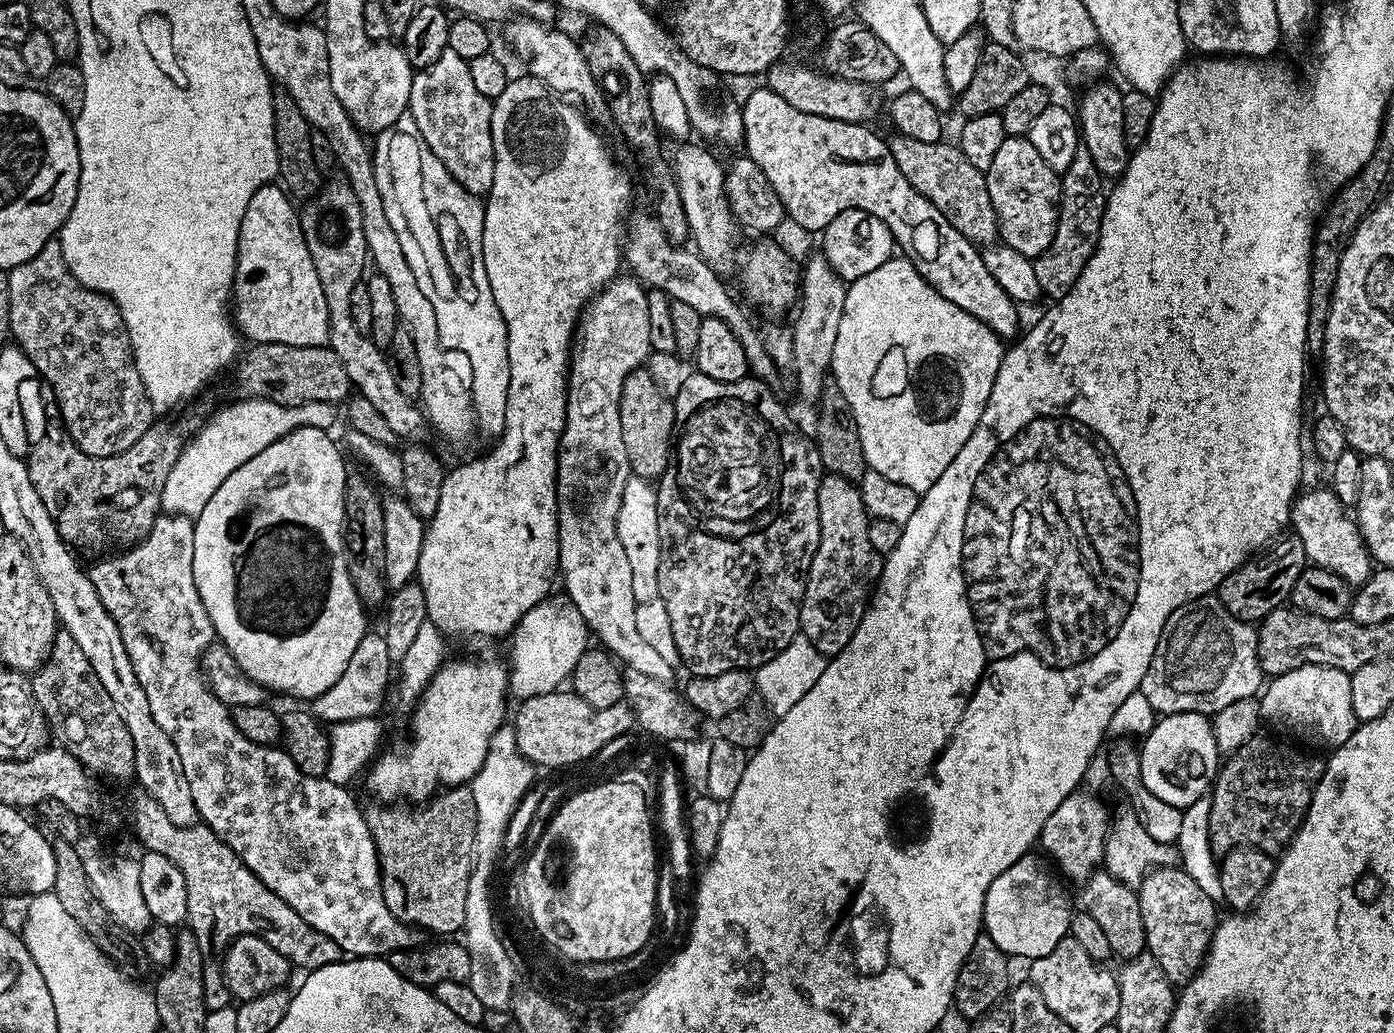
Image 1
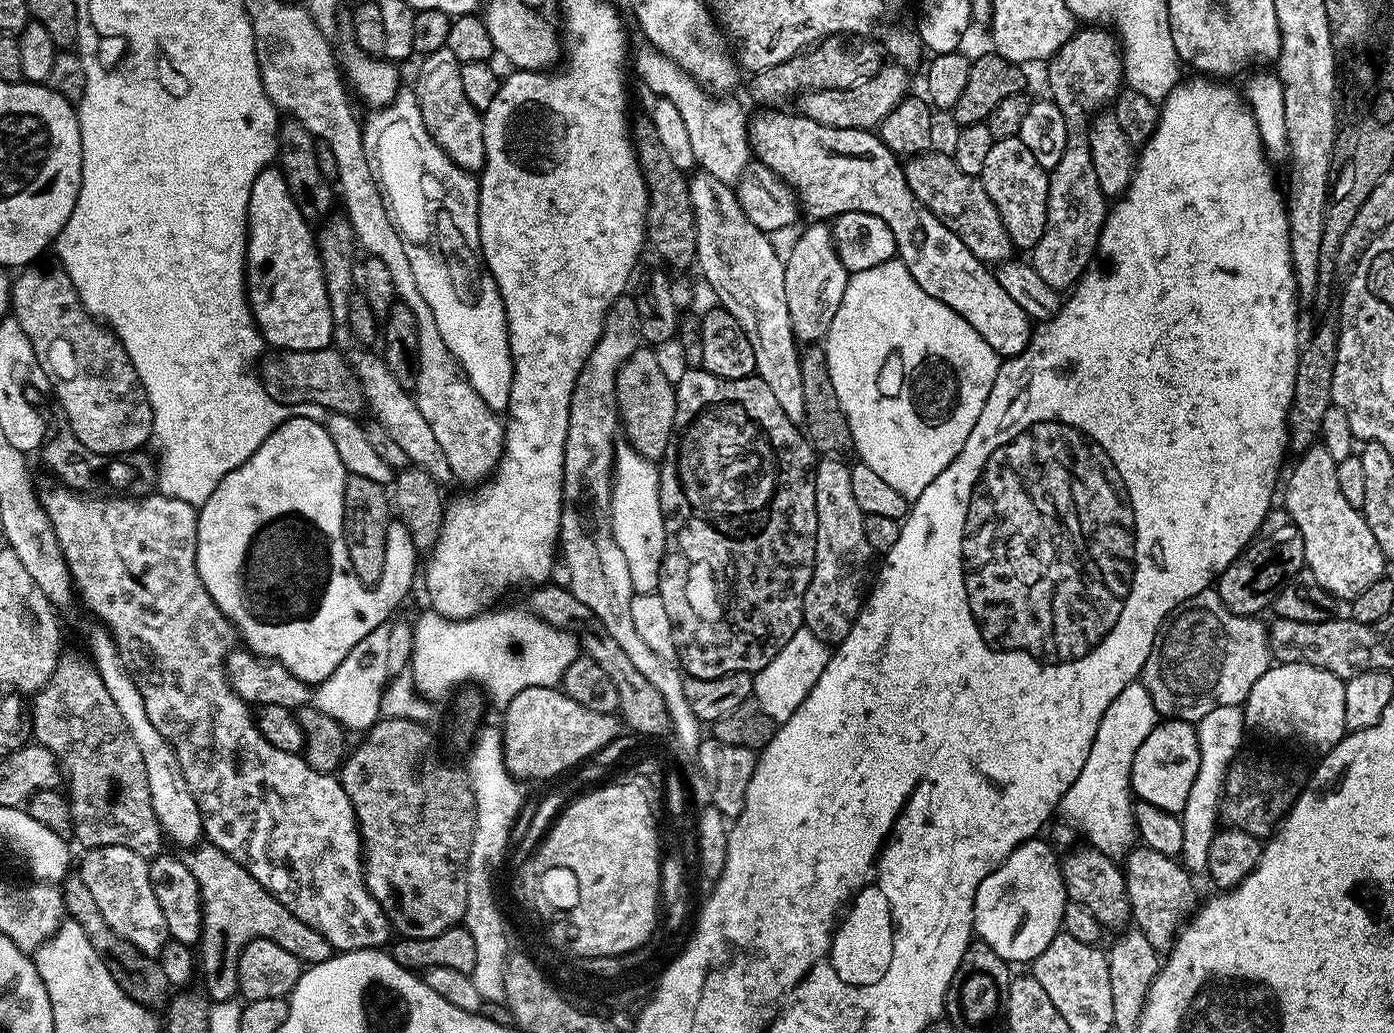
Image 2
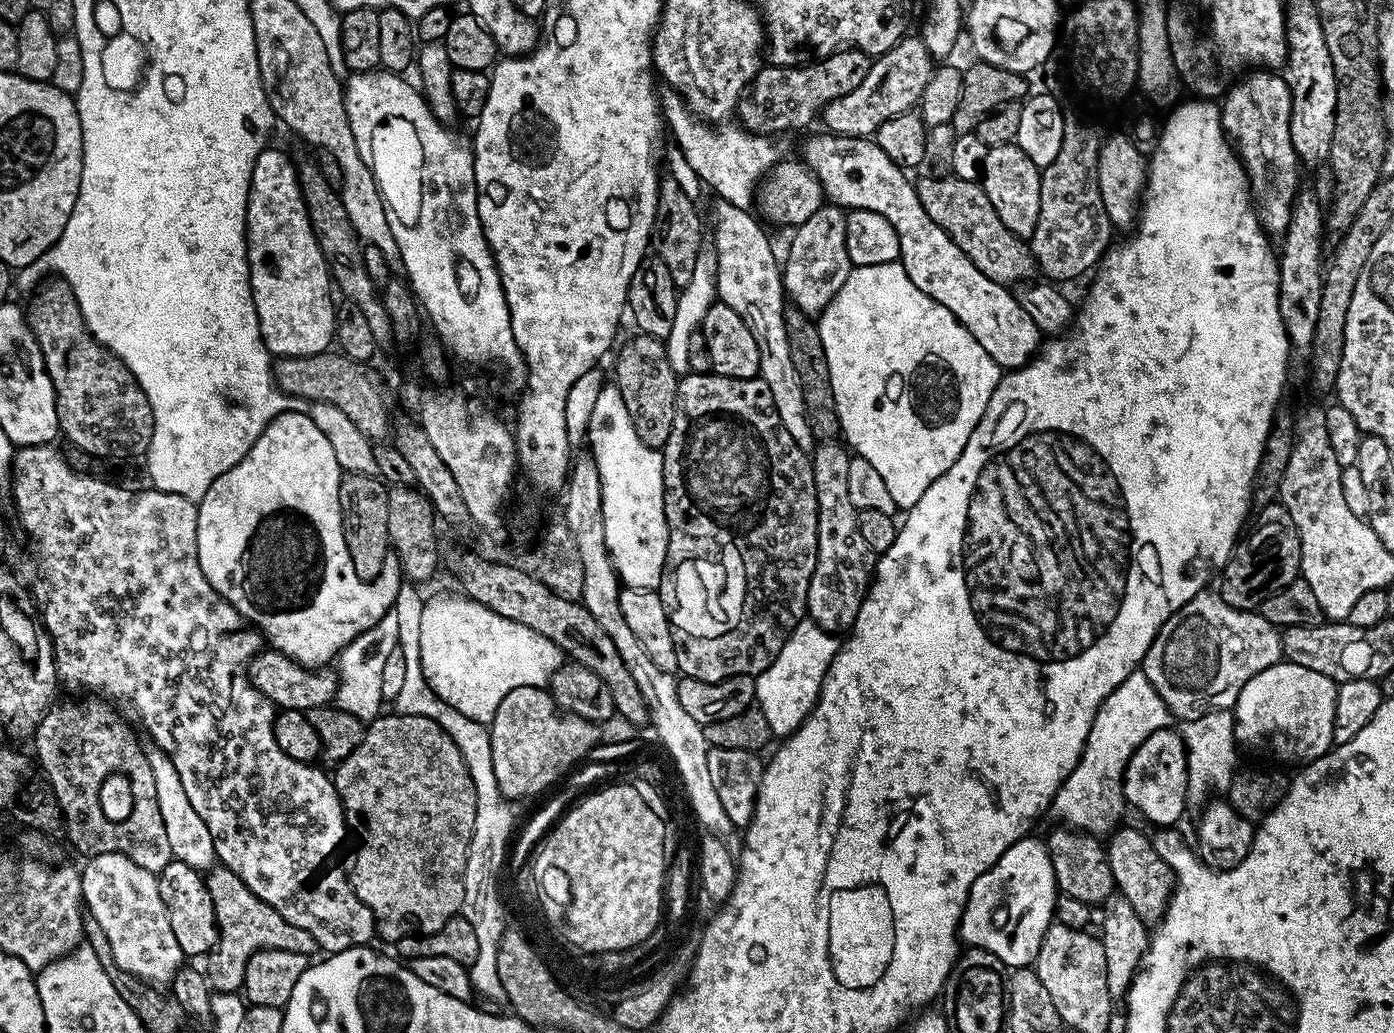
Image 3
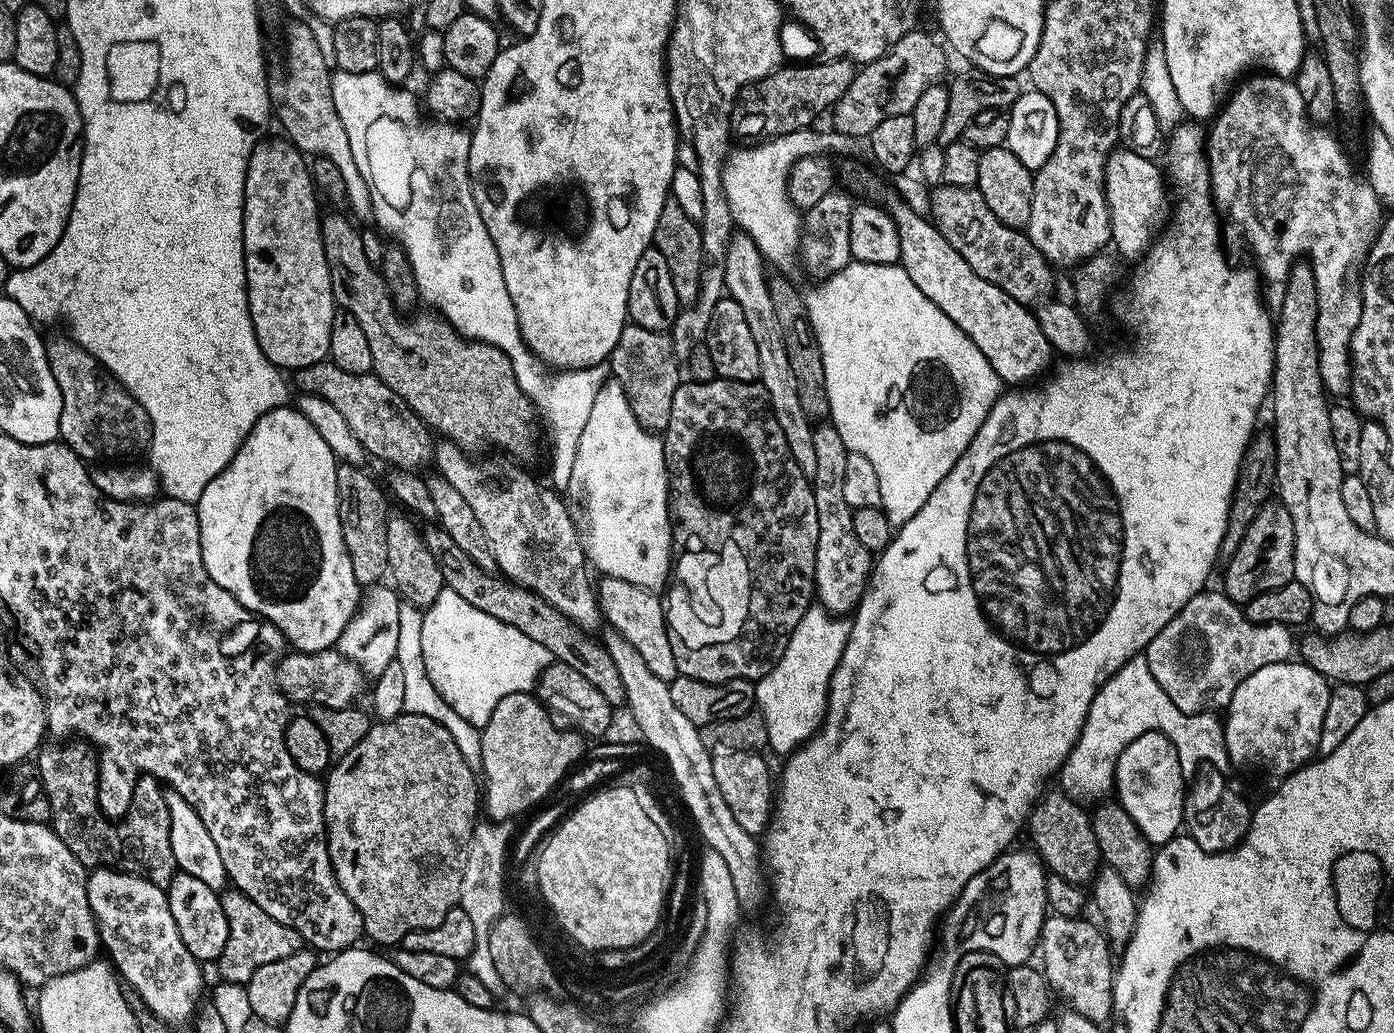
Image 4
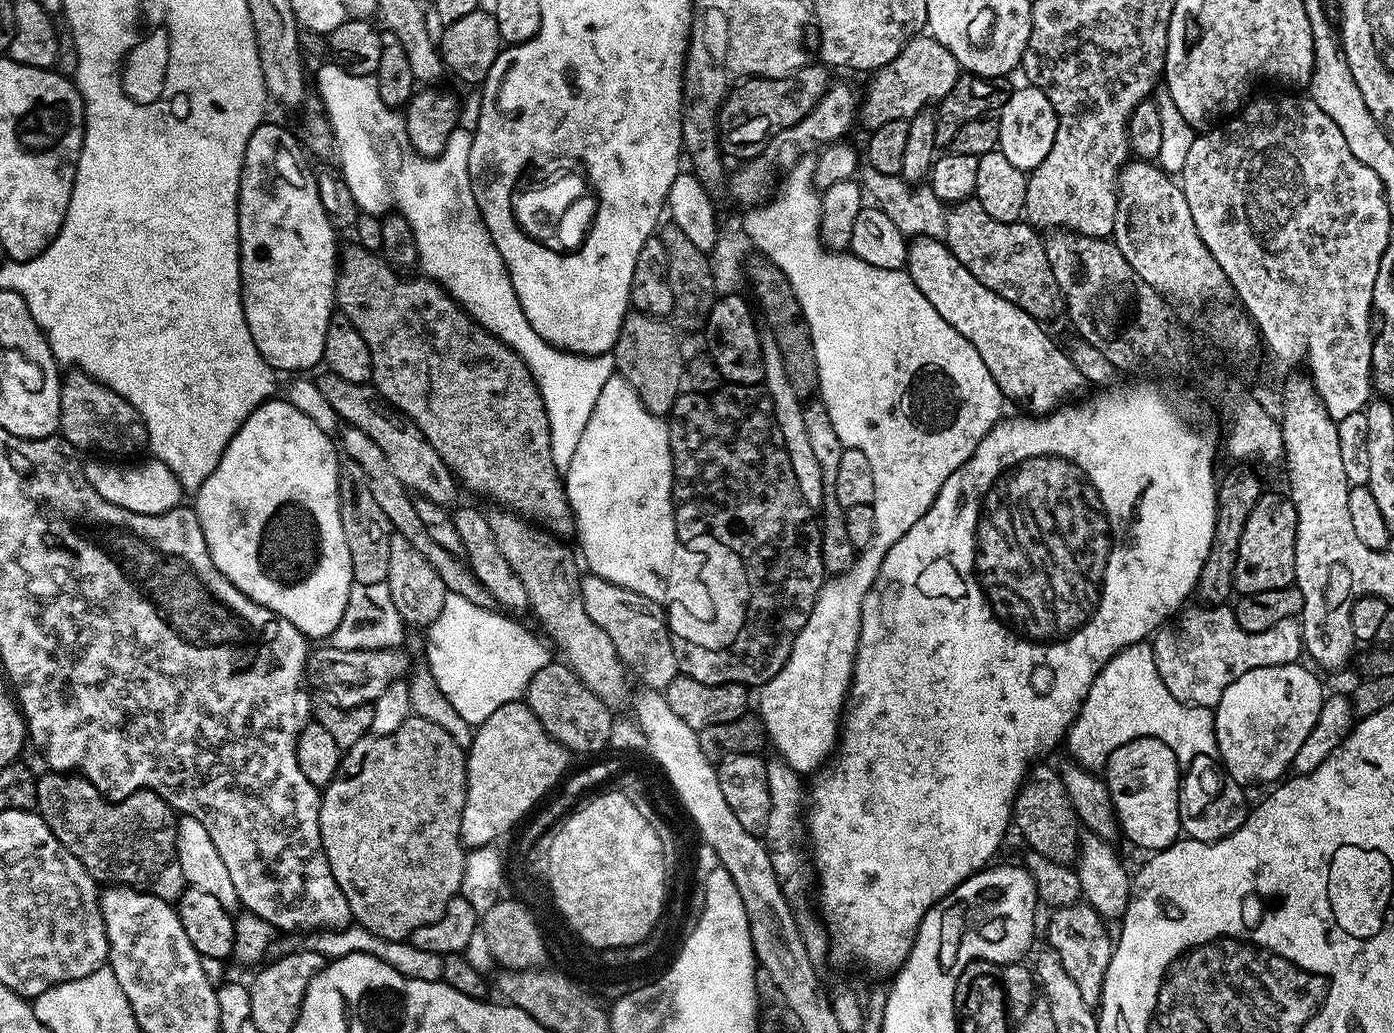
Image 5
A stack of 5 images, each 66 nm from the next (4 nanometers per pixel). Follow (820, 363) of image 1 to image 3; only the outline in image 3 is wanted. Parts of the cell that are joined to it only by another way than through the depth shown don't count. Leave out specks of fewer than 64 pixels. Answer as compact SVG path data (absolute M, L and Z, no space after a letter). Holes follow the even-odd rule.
M825 202L806 222L795 225L792 241L788 244L788 257L782 260L782 279L787 299L808 316L815 317L842 290L842 282L852 272L854 265L846 254L845 209L839 204Z

